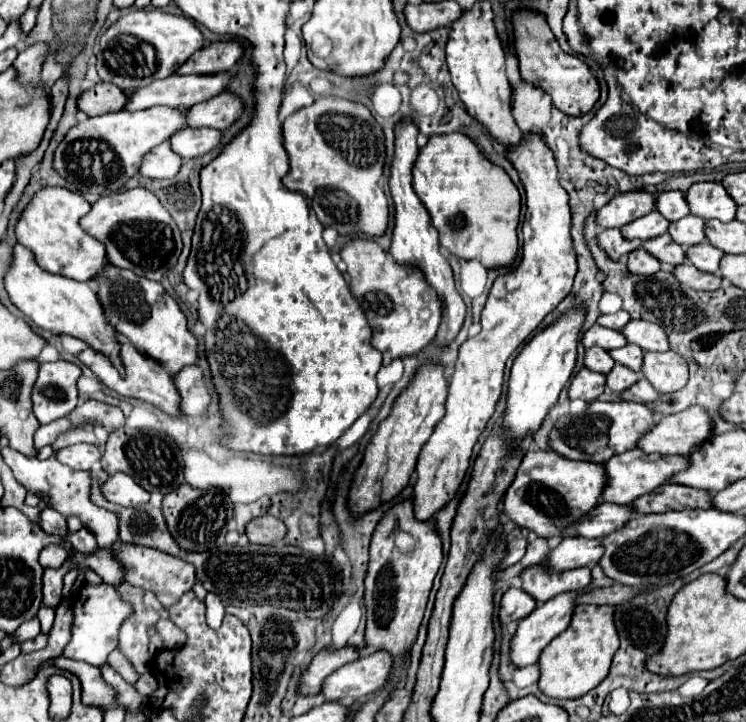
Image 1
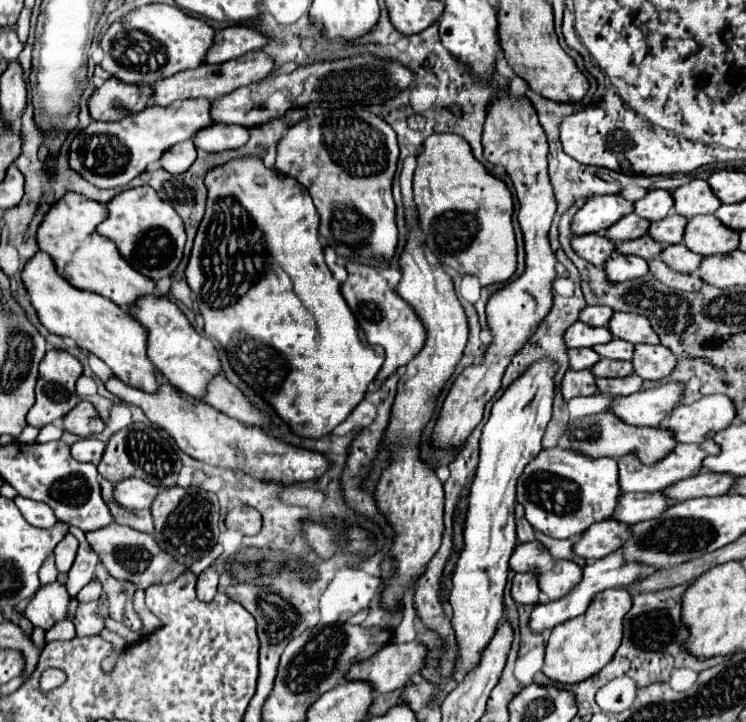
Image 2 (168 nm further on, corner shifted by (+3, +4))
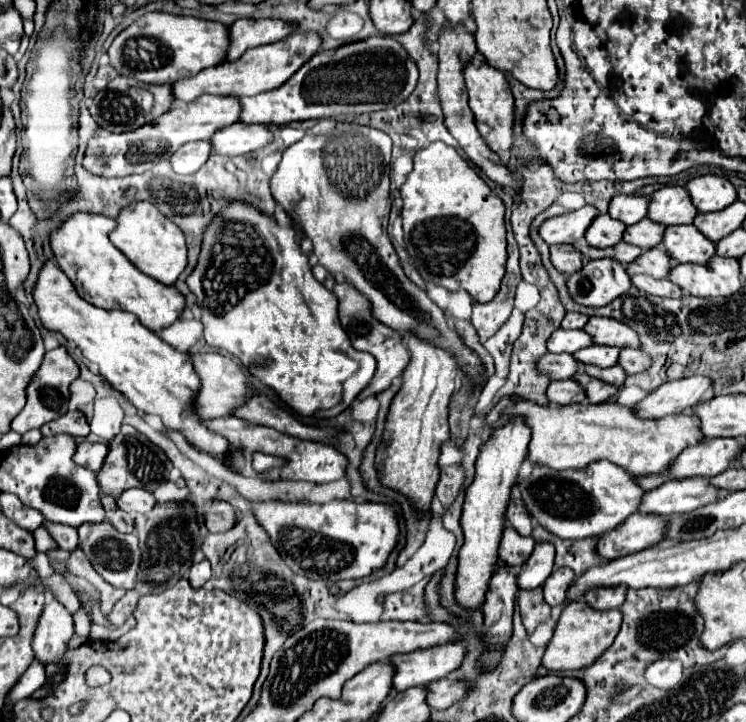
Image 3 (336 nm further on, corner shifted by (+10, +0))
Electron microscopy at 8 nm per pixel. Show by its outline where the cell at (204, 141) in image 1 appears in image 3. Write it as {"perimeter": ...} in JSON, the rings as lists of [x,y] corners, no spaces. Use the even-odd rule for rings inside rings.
{"perimeter":[[[234,123],[234,127],[226,127],[226,131],[218,131],[212,139],[214,151],[220,155],[246,155],[256,149],[262,149],[272,143],[272,133],[268,125],[246,125]]]}

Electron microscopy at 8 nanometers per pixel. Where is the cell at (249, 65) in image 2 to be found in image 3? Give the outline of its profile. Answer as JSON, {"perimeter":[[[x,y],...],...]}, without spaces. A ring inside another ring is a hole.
{"perimeter":[[[296,31],[288,37],[284,37],[282,41],[246,51],[238,61],[208,67],[202,73],[198,73],[196,77],[182,79],[182,81],[174,83],[174,97],[182,99],[182,101],[194,101],[196,97],[200,97],[200,93],[202,95],[210,93],[210,95],[238,95],[238,97],[242,97],[242,95],[258,95],[258,93],[276,89],[282,83],[286,83],[318,51],[320,43],[322,43],[322,37],[318,31]]]}

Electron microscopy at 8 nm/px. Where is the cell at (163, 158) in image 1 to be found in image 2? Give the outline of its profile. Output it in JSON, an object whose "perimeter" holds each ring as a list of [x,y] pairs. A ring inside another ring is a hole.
{"perimeter":[[[191,141],[177,143],[175,147],[167,149],[161,155],[161,167],[173,175],[179,175],[181,171],[187,171],[191,163],[197,159],[197,149]]]}

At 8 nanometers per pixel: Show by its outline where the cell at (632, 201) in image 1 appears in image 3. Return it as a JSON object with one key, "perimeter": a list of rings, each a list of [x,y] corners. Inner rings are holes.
{"perimeter":[[[584,205],[578,211],[546,219],[538,227],[538,233],[548,245],[556,245],[556,243],[574,245],[576,241],[580,241],[584,237],[586,227],[590,227],[590,219],[594,219],[596,213],[598,211],[592,205]]]}

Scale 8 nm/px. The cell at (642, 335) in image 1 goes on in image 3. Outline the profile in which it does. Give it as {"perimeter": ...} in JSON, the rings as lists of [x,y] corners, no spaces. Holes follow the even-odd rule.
{"perimeter":[[[590,317],[584,331],[592,337],[596,345],[608,345],[608,347],[640,347],[638,333],[626,327],[624,323],[618,323],[616,319],[606,317]]]}

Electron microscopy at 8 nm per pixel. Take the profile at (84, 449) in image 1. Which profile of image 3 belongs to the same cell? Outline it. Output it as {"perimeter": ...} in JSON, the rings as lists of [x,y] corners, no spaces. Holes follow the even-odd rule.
{"perimeter":[[[78,443],[78,451],[74,453],[74,461],[82,467],[88,467],[92,471],[100,471],[104,465],[104,459],[108,455],[106,443]]]}

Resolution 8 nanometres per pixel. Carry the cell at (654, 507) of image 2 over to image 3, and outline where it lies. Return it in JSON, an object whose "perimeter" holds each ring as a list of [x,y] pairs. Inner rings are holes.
{"perimeter":[[[684,477],[670,479],[660,487],[646,493],[640,513],[658,513],[664,517],[688,513],[724,497],[726,491],[714,487],[710,477]]]}

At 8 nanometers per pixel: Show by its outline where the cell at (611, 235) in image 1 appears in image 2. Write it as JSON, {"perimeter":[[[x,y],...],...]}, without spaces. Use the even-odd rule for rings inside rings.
{"perimeter":[[[589,233],[581,237],[577,235],[571,241],[571,245],[583,259],[587,259],[597,267],[603,267],[603,263],[615,253],[615,243],[605,239],[605,235],[599,235],[599,233]]]}

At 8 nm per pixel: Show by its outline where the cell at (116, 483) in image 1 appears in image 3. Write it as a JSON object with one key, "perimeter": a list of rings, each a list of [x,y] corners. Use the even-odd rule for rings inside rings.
{"perimeter":[[[130,489],[130,491],[124,491],[118,499],[116,499],[118,507],[126,513],[148,513],[152,511],[152,507],[156,505],[156,499],[150,491],[146,489]]]}

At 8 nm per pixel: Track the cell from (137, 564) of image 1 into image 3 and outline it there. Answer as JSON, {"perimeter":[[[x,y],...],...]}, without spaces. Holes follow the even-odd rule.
{"perimeter":[[[106,521],[104,523],[84,523],[78,527],[78,547],[82,547],[92,567],[98,571],[98,575],[104,581],[108,581],[114,587],[122,587],[122,589],[134,587],[134,577],[138,573],[138,561],[142,559],[138,537],[134,533],[120,533]]]}

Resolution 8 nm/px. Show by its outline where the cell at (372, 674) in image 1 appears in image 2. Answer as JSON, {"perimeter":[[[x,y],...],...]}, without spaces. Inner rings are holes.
{"perimeter":[[[419,641],[403,645],[385,645],[373,657],[353,663],[345,681],[363,681],[377,693],[389,693],[405,687],[411,673],[423,667],[425,647]]]}

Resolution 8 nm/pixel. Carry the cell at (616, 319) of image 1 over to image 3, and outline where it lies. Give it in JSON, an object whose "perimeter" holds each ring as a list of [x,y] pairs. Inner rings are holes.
{"perimeter":[[[566,313],[562,319],[562,329],[584,329],[588,317],[582,313]]]}

